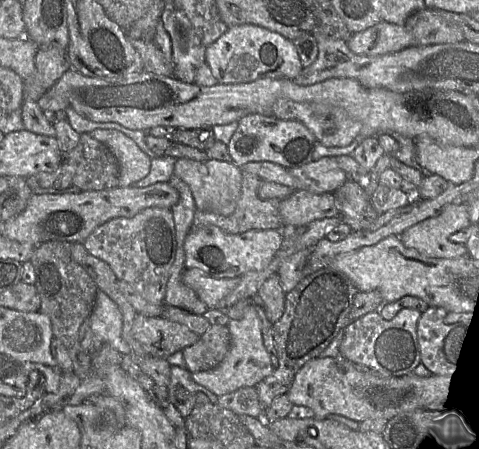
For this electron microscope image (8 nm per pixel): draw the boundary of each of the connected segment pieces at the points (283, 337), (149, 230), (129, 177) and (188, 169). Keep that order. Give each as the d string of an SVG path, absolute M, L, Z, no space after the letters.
M324 267L304 277L286 294L283 315L273 324L278 367L255 386L265 410L275 398L288 392L299 369L307 361L320 356L339 331L352 322L350 312L357 293L358 289L346 276L330 267Z
M151 207L132 218L114 218L98 226L83 242L86 250L104 261L118 280L129 283L146 301L164 305L166 287L177 251L171 209Z
M96 129L91 131L90 136L105 144L115 156L119 165L118 187L128 187L145 178L151 168L151 158L139 148L130 137L113 129Z
M187 158L177 159L174 175L184 181L190 188L196 208L223 216L234 213L241 196L242 170L233 162L208 159L196 161Z

